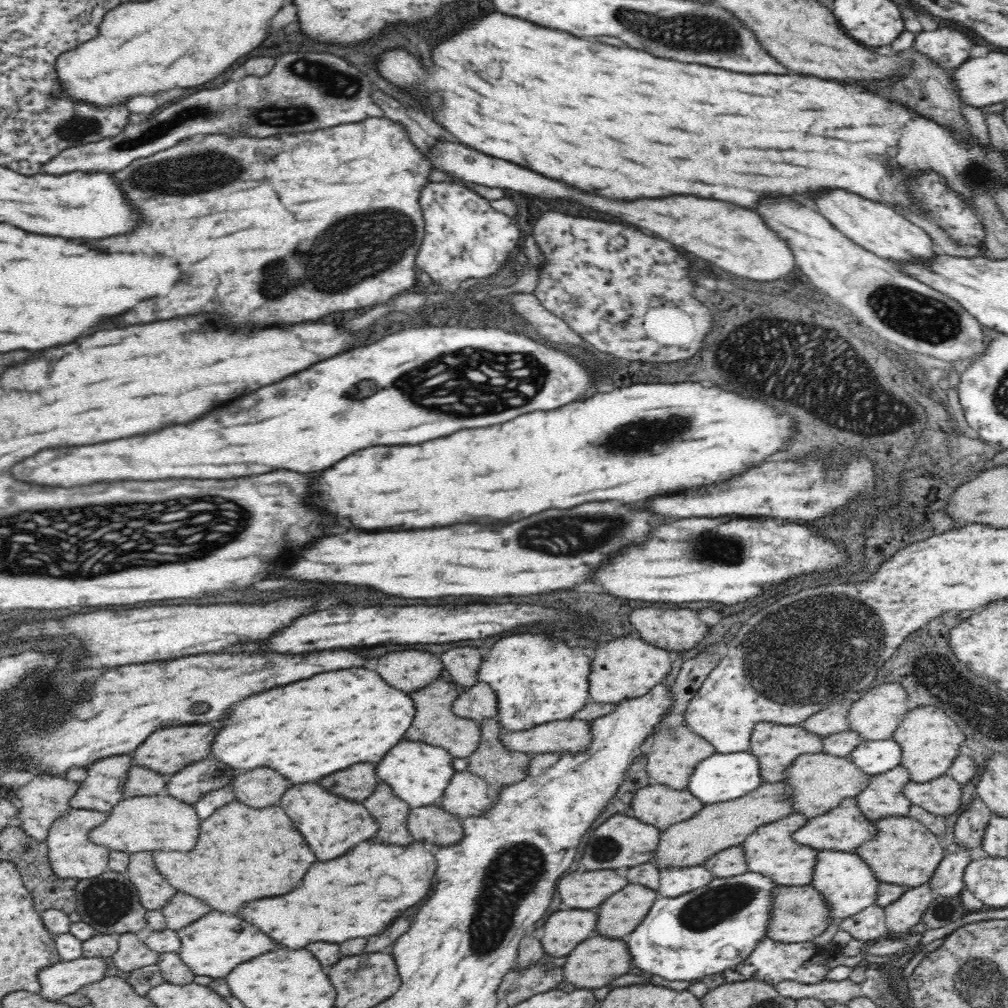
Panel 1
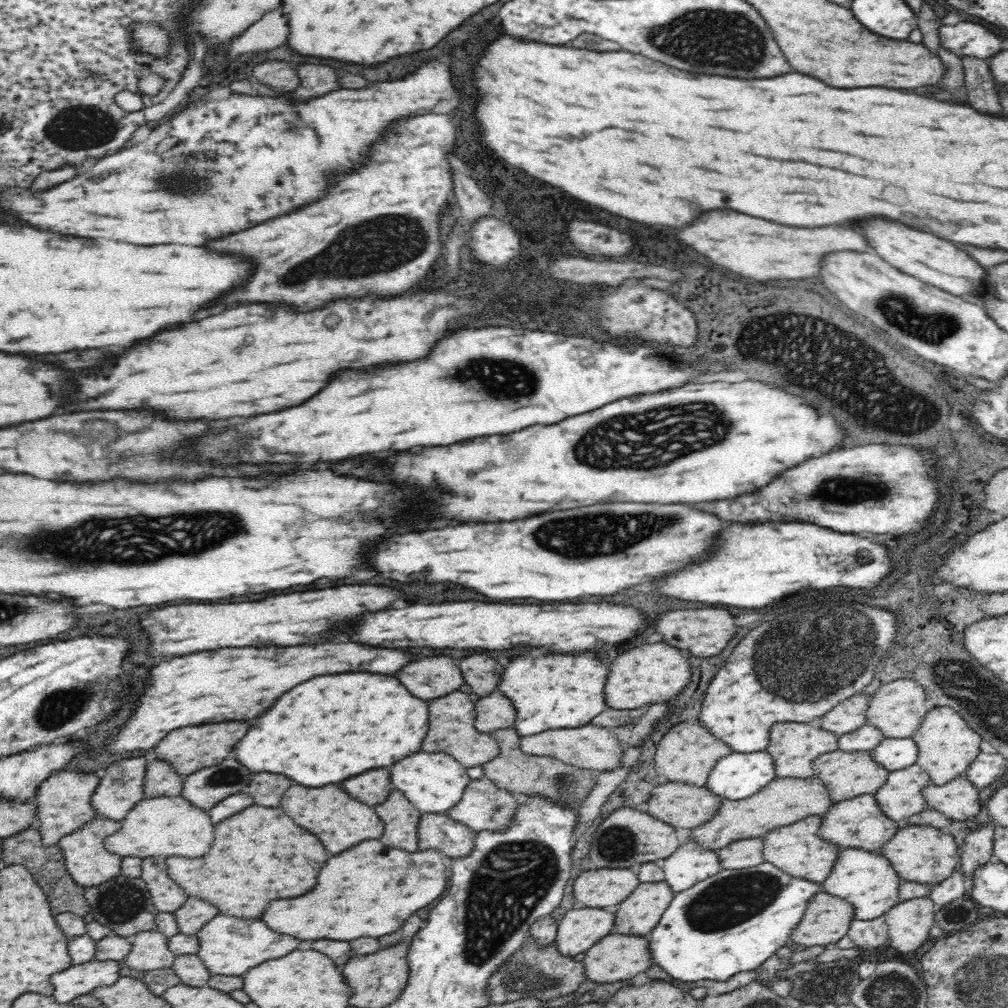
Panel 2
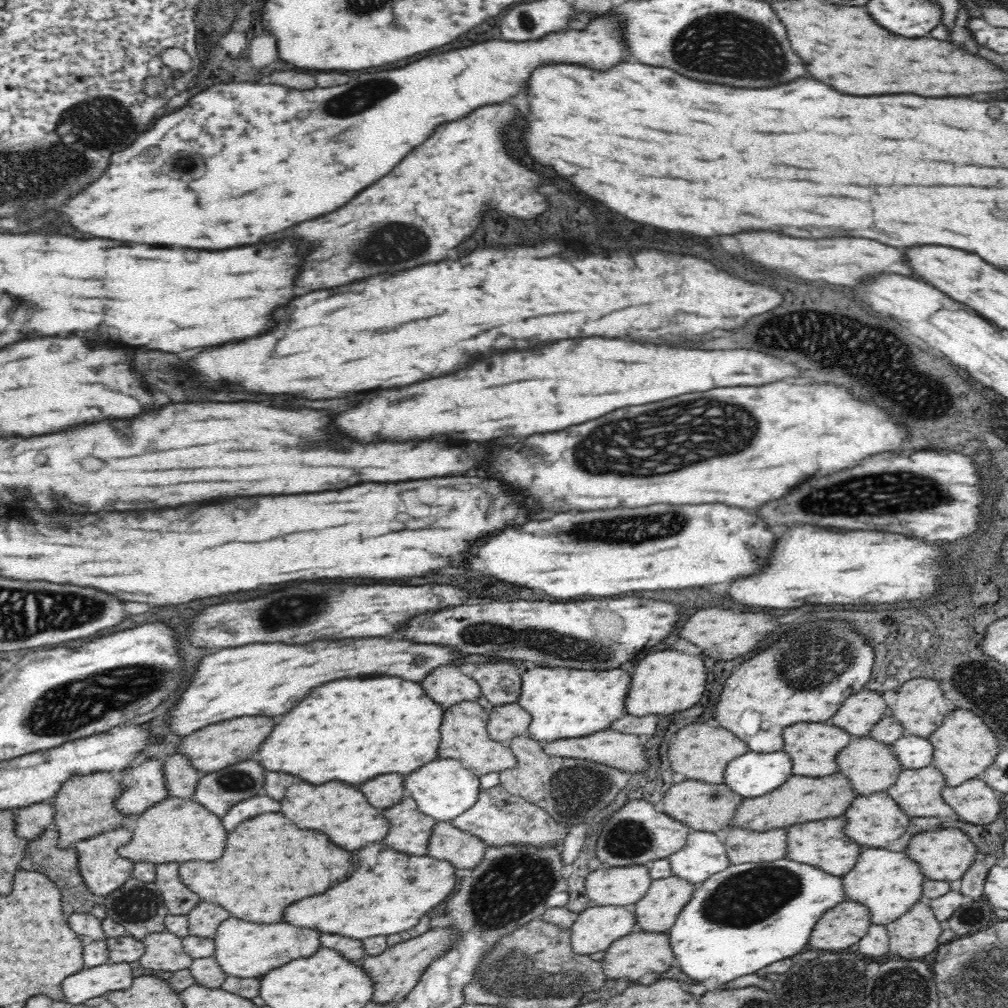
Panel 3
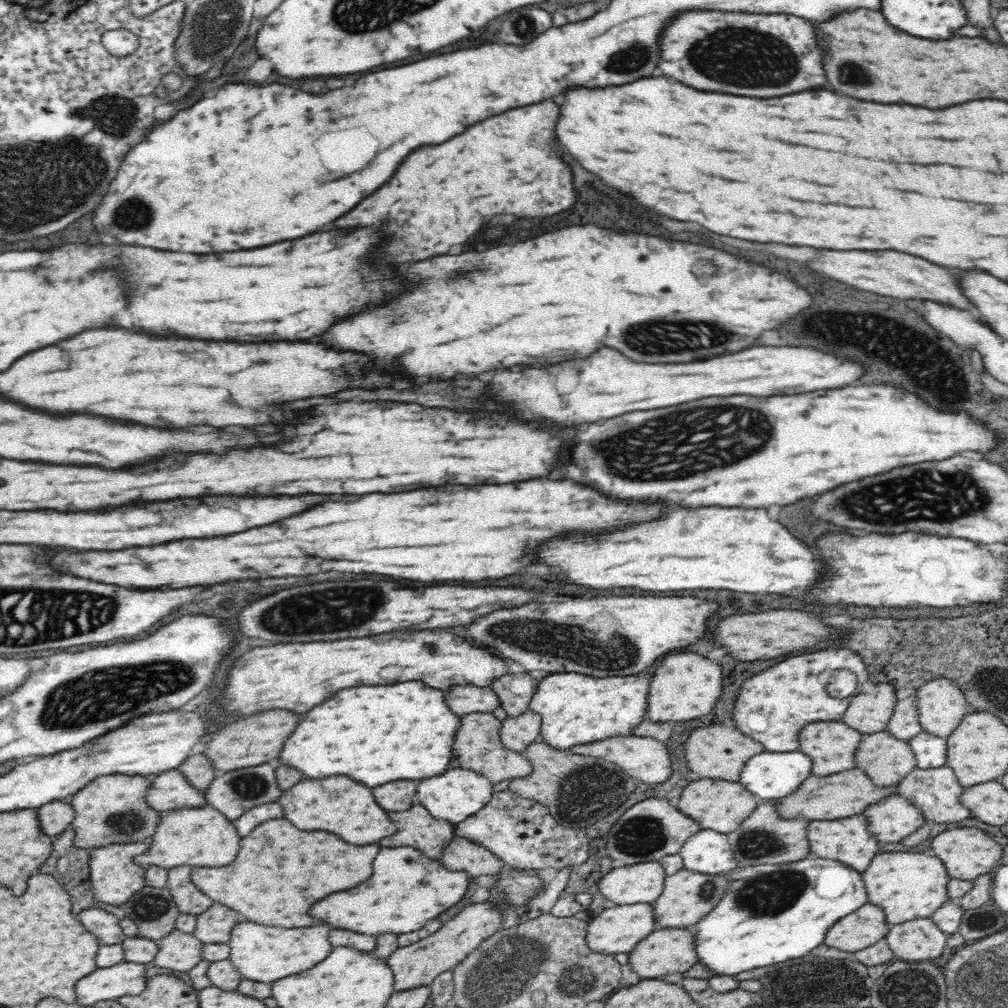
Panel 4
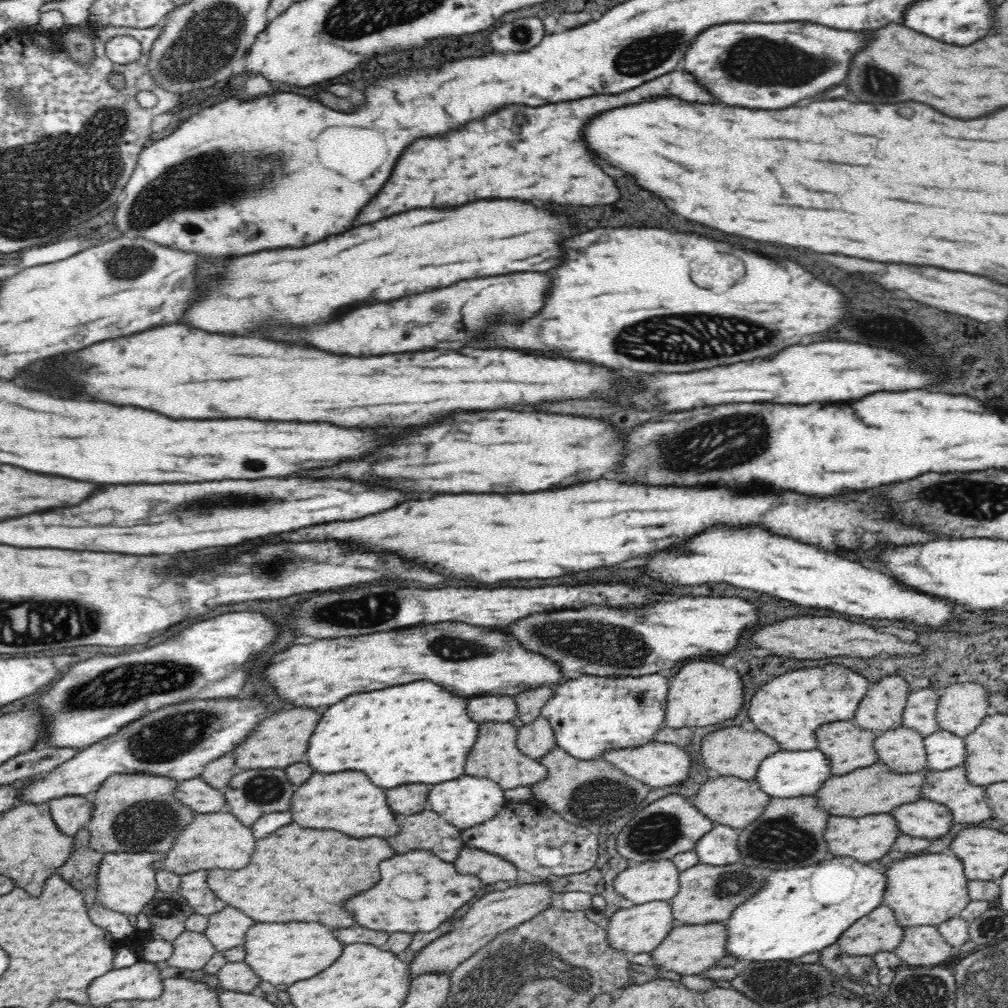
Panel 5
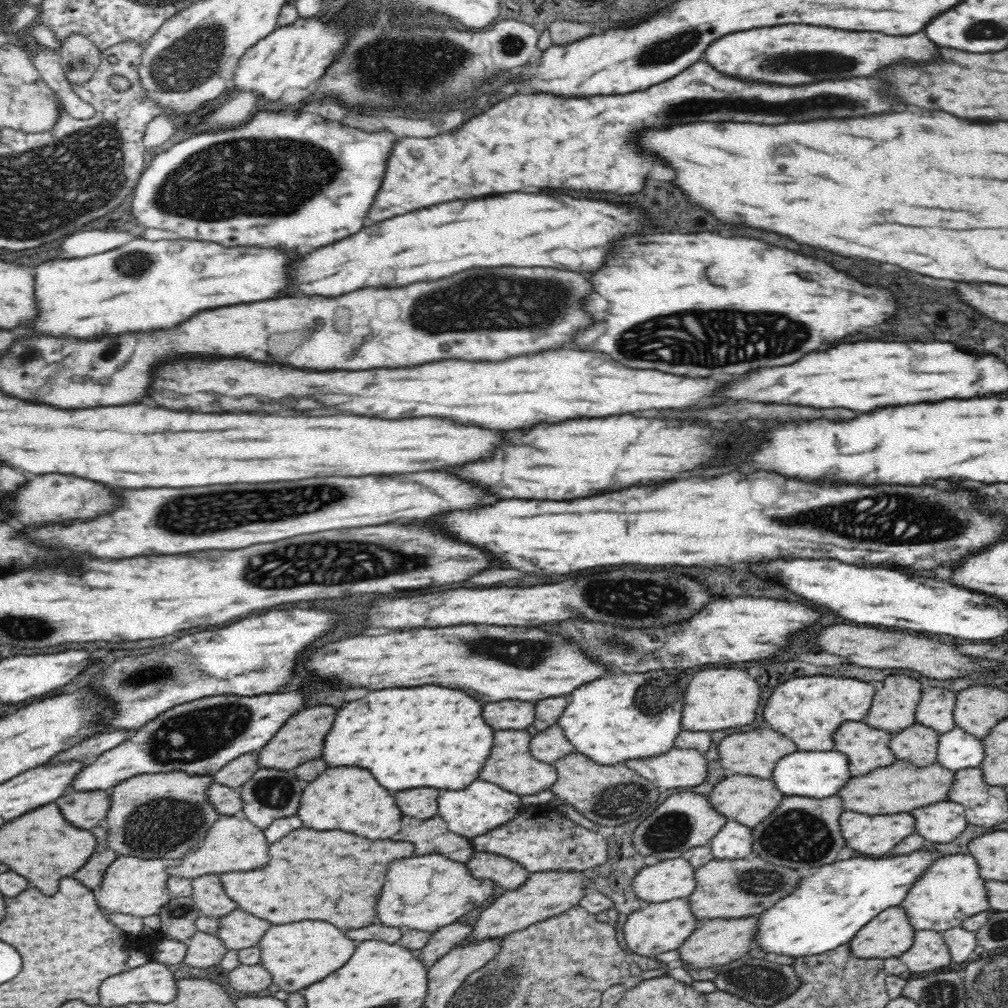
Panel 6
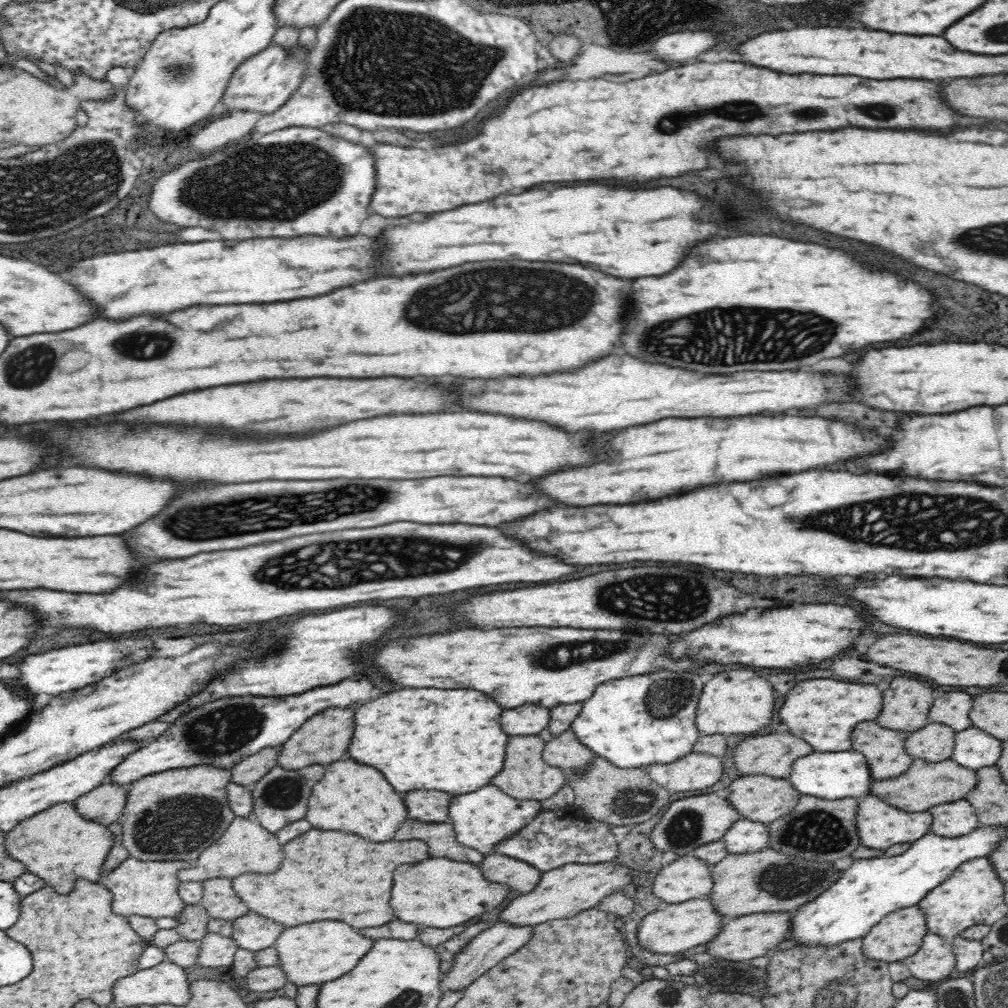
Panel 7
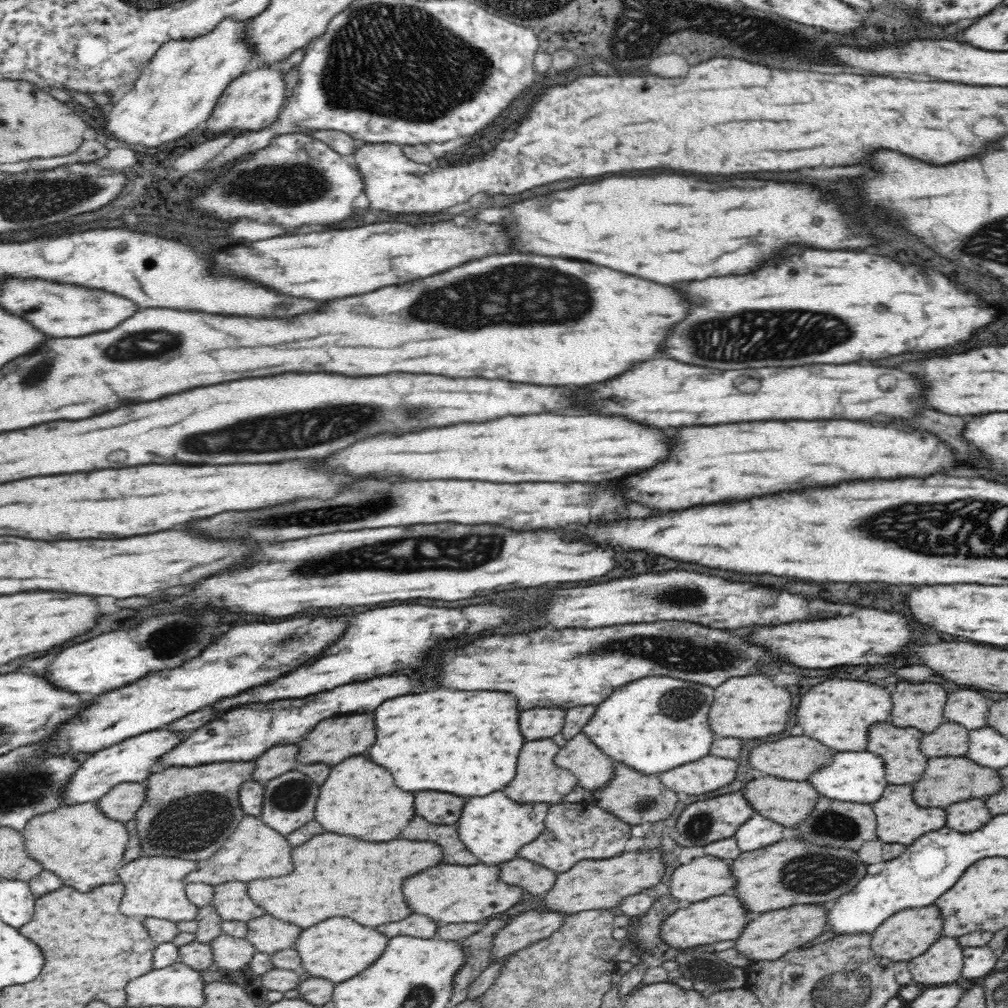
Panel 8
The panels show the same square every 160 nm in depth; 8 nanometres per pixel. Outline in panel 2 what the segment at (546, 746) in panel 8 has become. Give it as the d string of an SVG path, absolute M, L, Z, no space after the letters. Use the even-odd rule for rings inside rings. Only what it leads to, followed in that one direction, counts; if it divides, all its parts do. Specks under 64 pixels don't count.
M451 692L445 697L429 701L429 704L429 729L423 742L424 752L449 754L467 769L483 766L500 754L496 739L475 727L476 704L464 692Z

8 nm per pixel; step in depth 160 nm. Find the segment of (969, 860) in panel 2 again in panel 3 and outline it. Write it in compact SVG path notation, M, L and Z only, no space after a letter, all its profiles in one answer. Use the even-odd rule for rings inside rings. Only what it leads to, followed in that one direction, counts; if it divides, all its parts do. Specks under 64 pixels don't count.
M979 854L967 873L957 882L957 889L965 896L966 900L977 901L983 898L984 883L989 868L994 865L996 865L996 857Z

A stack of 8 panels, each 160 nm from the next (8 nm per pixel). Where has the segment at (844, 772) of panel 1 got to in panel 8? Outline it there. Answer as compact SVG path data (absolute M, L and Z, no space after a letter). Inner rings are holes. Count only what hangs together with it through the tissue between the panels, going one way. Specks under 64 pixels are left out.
M947 721L935 731L925 733L919 747L928 758L965 756L969 749L969 731L961 724Z

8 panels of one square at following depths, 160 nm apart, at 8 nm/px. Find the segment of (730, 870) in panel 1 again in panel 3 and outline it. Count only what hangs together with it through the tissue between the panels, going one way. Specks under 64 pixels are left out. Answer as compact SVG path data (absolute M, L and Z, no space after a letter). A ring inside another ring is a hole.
M730 826L718 832L732 865L774 862L787 856L787 829L774 828L756 832L741 826Z

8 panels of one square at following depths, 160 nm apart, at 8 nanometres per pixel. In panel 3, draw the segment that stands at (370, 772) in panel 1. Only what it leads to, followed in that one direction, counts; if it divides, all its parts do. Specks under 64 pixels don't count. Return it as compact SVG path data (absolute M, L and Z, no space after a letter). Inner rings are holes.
M384 774L380 778L368 780L364 786L360 786L360 790L364 790L368 802L376 808L396 806L402 798L408 796L404 792L404 778L400 774Z

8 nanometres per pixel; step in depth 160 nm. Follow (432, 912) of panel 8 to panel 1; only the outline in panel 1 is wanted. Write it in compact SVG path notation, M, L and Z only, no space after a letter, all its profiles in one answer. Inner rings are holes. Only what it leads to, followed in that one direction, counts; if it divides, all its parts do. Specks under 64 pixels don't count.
M372 840L360 842L348 854L328 860L328 862L316 862L310 866L308 874L304 876L302 886L298 886L294 892L276 896L276 898L264 898L260 902L250 902L240 912L240 918L252 922L262 932L266 932L272 940L286 948L304 948L310 942L344 942L348 938L368 938L382 934L408 906L418 904L420 900L430 894L430 880L436 874L435 854L440 846L430 841L414 841L408 846L376 844Z

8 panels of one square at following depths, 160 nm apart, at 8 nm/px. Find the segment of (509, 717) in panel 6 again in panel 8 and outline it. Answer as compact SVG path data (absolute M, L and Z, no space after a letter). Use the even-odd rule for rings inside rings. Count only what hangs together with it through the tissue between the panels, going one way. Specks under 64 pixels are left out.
M540 708L520 714L520 730L526 740L551 739L562 732L566 712L564 709Z

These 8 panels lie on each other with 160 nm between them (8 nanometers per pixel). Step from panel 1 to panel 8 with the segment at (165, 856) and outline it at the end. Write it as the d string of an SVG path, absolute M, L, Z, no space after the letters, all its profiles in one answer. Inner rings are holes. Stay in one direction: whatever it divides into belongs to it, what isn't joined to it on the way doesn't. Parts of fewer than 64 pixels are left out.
M324 832L320 836L314 836L308 844L300 846L298 850L292 850L294 860L294 872L286 878L258 879L247 882L248 896L267 913L276 916L279 920L307 929L326 918L334 916L348 916L362 926L380 926L388 922L404 920L412 914L408 908L404 894L402 894L402 882L408 876L414 876L430 866L440 864L444 858L442 848L434 842L408 842L408 840L392 840L392 842L364 842L354 836L342 836L342 834L330 834Z

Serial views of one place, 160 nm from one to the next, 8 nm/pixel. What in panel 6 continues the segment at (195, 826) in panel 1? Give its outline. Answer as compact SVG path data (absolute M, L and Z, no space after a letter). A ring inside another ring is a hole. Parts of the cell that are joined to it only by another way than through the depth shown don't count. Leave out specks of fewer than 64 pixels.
M221 815L194 850L178 863L171 863L167 873L170 877L184 877L192 880L205 874L244 873L266 866L268 862L270 862L268 840L264 831L254 826L254 823L246 816Z

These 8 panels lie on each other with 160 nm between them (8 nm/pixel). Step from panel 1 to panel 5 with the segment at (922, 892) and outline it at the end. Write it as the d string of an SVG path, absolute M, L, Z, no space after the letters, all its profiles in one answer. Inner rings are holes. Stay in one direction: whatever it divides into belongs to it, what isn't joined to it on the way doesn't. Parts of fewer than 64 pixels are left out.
M913 926L904 929L903 941L896 947L895 953L910 967L938 967L942 962L952 960L954 948L951 947L935 926Z

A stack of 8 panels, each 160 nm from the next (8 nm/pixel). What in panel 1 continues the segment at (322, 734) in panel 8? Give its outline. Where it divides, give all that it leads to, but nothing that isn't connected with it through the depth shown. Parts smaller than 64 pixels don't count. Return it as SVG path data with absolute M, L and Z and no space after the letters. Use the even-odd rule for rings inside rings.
M173 726L157 730L152 733L132 754L134 764L147 766L150 770L160 772L162 775L172 776L178 774L192 763L204 760L210 756L210 746L216 736L216 728L212 726Z

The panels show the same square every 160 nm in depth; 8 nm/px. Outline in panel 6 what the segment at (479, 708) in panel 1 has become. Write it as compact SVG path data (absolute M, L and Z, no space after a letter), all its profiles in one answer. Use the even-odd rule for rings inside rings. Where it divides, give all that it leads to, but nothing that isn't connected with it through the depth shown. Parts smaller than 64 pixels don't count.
M558 724L549 729L539 731L538 735L531 738L531 753L536 760L554 764L561 758L576 752L574 745L564 734L564 730Z

